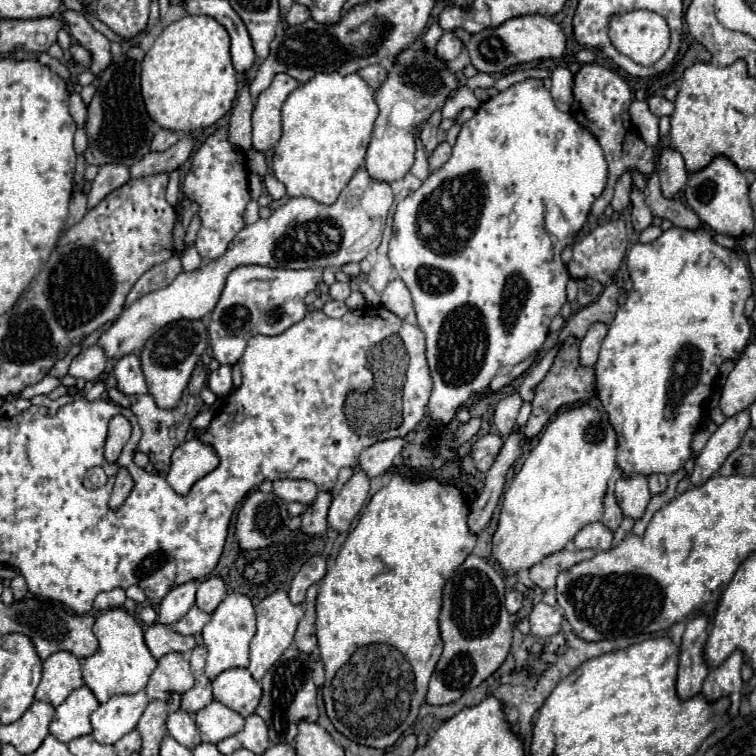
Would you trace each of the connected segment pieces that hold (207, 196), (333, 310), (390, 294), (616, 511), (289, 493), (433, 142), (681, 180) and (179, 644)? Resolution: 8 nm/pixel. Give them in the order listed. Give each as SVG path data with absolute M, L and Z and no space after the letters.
M222 127L214 135L210 135L202 147L192 157L192 169L182 181L182 191L188 199L198 203L198 215L200 215L200 231L194 241L194 247L198 249L202 259L218 259L224 255L228 243L234 239L234 235L244 227L244 209L250 201L248 195L248 171L246 171L246 159L244 153L236 151L228 143L228 129Z
M328 301L328 303L324 303L322 311L324 311L328 317L342 317L342 315L348 311L348 307L344 305L344 301Z
M394 279L382 293L380 293L382 305L392 311L394 315L398 315L402 321L406 323L416 323L416 313L412 307L412 299L410 299L410 291L406 289L406 285L402 283L402 279Z
M608 491L606 497L604 497L604 517L602 517L602 523L610 529L610 531L616 531L618 525L622 521L622 511L614 499L614 493Z
M280 479L274 481L274 493L280 495L284 501L298 501L310 505L318 493L318 487L312 481L294 481L294 479Z
M436 111L436 115L432 115L422 125L422 129L420 129L420 139L422 139L422 145L424 145L426 155L432 155L432 151L438 145L438 127L440 127L440 121L442 121L442 115Z
M666 147L660 155L660 161L658 161L658 169L656 169L658 177L660 177L660 189L662 189L662 195L666 199L672 199L676 197L676 193L686 185L688 181L688 171L684 167L684 159L678 151Z
M152 623L146 629L144 637L146 637L146 645L148 645L150 653L156 659L160 659L162 655L166 655L168 651L188 653L196 645L194 637L184 637L184 635L176 633L170 625L162 625L162 623Z

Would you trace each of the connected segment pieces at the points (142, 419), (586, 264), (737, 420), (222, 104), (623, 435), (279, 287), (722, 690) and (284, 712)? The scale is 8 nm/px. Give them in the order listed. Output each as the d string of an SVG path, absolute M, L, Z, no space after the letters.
M202 363L196 365L194 373L192 373L192 379L188 383L188 387L184 389L182 393L182 399L180 399L180 405L176 409L160 409L156 403L154 403L154 397L150 393L146 395L132 395L130 401L132 401L132 411L134 415L138 417L138 423L142 427L142 439L138 443L138 449L136 451L142 451L150 457L152 465L160 471L160 473L168 473L170 469L170 457L172 457L172 451L186 441L186 433L190 429L190 423L192 419L202 411L204 407L204 401L200 399L200 389L204 387L206 383L206 369Z
M622 221L600 225L584 239L574 243L574 257L568 263L568 271L574 279L592 277L600 283L606 283L620 267L626 247L628 239Z
M742 411L742 413L726 419L716 429L716 433L708 439L706 447L694 459L696 465L694 465L694 473L690 477L692 487L704 485L714 473L718 473L718 469L726 461L726 457L740 445L748 427L750 427L750 415L748 415L748 411Z
M186 15L170 23L144 57L140 87L148 115L162 129L196 131L214 125L232 109L238 89L226 29L206 15Z
M672 227L668 231L664 231L662 237L658 237L652 243L636 243L630 253L628 253L628 271L630 271L630 279L632 279L632 289L628 293L628 299L624 305L620 305L608 335L602 343L600 349L600 357L596 363L596 397L602 403L604 411L608 413L608 419L618 435L618 457L616 457L616 465L622 471L622 477L632 477L632 475L652 475L652 473L664 473L664 475L674 475L676 471L680 471L684 467L684 463L692 457L692 439L696 435L696 431L702 427L704 421L704 411L706 411L706 399L712 393L712 383L718 375L718 369L722 365L722 361L726 359L738 359L740 353L744 351L744 347L748 345L750 339L750 325L748 319L744 317L744 303L746 299L752 295L752 277L750 277L750 269L746 267L746 263L732 251L726 247L720 247L712 241L712 233L698 229L698 231L688 231L688 229L680 229L680 227Z
M242 265L236 267L224 285L222 297L216 309L210 313L208 321L208 335L212 353L220 363L234 365L248 339L252 335L280 335L294 323L298 323L306 313L306 295L316 291L322 283L322 269L284 269L284 267L270 268L260 265Z
M734 651L720 667L708 673L702 687L702 693L708 703L716 703L722 697L730 699L730 709L728 709L730 717L738 715L738 705L742 699L740 667L742 667L742 653Z
M290 645L280 661L276 661L262 679L264 695L256 713L266 721L268 735L272 743L288 743L292 745L296 739L296 727L302 719L316 721L318 719L318 705L316 705L316 685L312 681L312 661L310 655L302 653L296 645Z

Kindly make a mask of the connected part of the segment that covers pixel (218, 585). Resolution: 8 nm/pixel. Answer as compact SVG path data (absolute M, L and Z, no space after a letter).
M208 577L198 585L196 593L196 607L202 609L204 613L212 613L220 601L226 597L226 587L220 577Z

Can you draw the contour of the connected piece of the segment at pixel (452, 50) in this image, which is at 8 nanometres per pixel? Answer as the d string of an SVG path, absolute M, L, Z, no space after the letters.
M446 31L442 35L442 39L438 41L438 45L436 45L436 55L440 55L440 59L450 63L450 61L454 61L460 55L462 49L464 49L464 43L454 33Z

